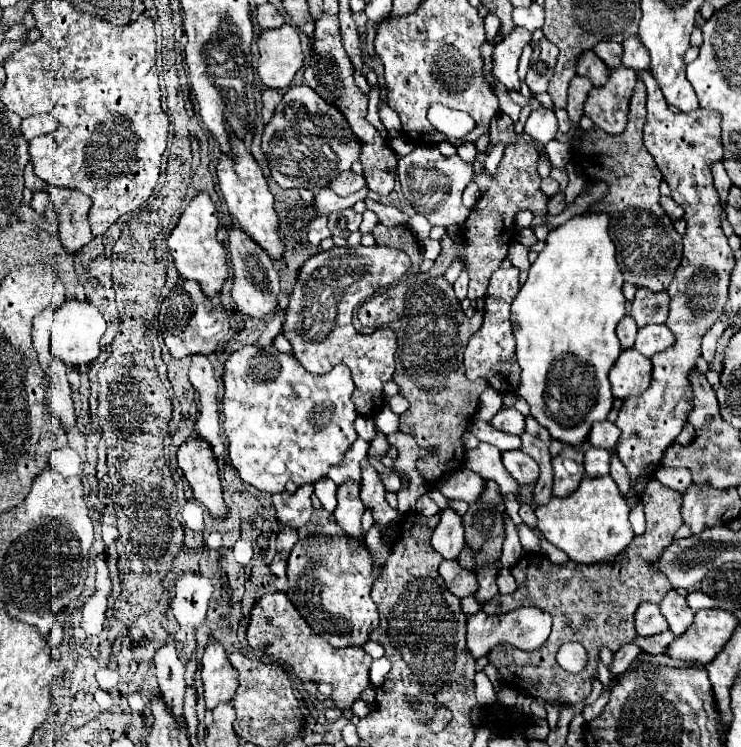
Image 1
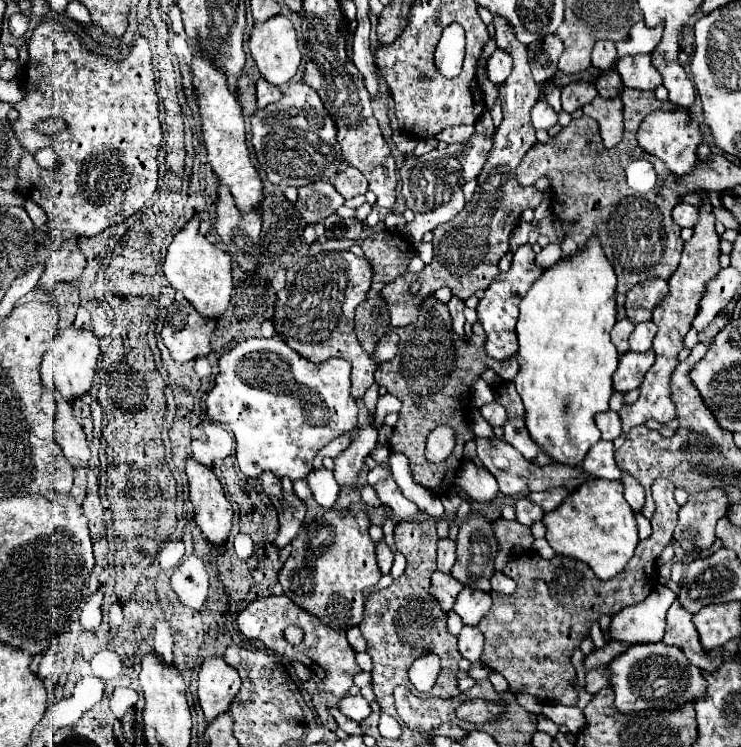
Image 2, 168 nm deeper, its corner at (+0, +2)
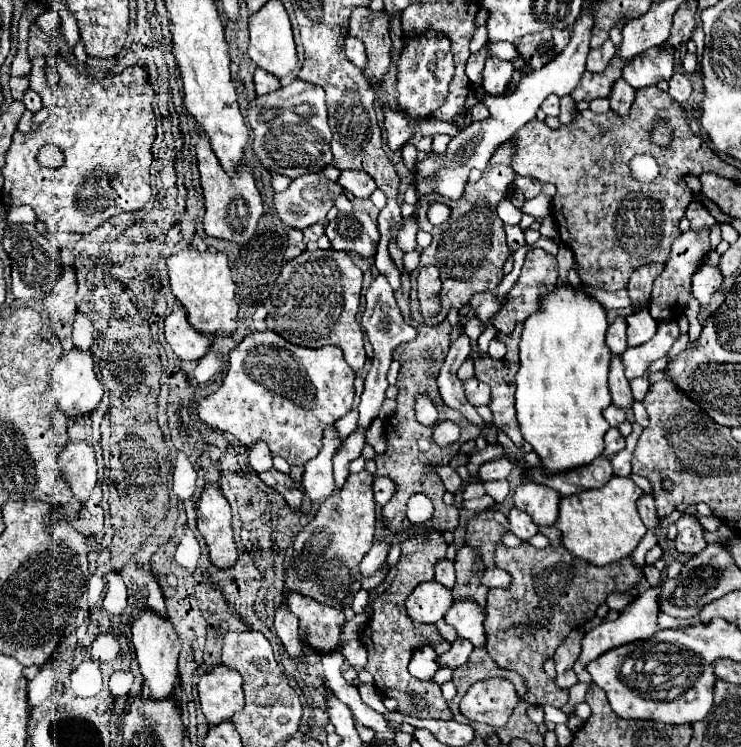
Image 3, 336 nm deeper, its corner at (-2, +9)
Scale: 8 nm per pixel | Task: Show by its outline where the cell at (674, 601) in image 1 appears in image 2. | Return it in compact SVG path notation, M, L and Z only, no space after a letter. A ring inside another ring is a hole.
M675 599L675 603L667 611L667 631L665 631L663 643L679 647L695 667L705 669L705 671L713 671L723 661L721 659L711 661L709 657L705 657L707 653L703 651L703 647L699 643L699 635L695 631L691 617L693 615L679 603L679 599Z

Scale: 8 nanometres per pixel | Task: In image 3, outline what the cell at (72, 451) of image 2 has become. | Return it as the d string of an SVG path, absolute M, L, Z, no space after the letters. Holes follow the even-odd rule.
M69 442L65 452L61 454L59 466L63 470L63 480L71 488L73 496L83 504L95 482L97 482L97 466L95 466L95 452L87 442Z

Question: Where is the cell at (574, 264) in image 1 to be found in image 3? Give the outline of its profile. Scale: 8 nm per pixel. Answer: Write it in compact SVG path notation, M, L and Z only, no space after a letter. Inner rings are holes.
M571 286L555 288L549 296L545 296L545 300L541 300L541 310L525 320L519 352L521 368L517 372L515 410L521 434L541 458L541 470L547 476L589 466L605 450L603 436L609 430L609 422L603 418L603 410L611 404L611 392L607 386L611 352L605 344L605 332L605 308L591 300L585 292L575 292Z

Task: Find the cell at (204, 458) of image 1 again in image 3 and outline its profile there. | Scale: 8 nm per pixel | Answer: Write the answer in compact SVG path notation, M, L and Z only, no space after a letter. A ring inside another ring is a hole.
M205 486L201 500L197 502L197 528L209 548L209 560L213 566L227 570L237 562L237 544L231 528L231 508L221 490Z

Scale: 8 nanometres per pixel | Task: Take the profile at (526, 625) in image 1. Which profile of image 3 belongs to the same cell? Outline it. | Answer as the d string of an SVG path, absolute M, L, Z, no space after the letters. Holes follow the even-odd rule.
M457 638L451 644L449 652L443 652L443 654L437 656L437 664L441 668L457 668L457 666L461 666L461 664L467 662L467 658L469 658L471 652L473 652L473 644L469 644L469 640Z

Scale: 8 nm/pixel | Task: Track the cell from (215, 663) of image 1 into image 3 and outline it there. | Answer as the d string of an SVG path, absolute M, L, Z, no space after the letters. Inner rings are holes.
M223 664L215 666L199 680L199 702L209 726L229 720L237 710L243 708L241 686L241 674L225 668Z

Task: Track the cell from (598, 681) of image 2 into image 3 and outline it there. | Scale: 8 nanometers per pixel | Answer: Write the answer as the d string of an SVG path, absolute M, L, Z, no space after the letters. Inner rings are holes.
M575 684L575 686L571 686L569 688L569 700L567 700L567 704L561 708L565 714L573 714L575 712L575 708L577 708L577 704L581 704L583 702L583 698L585 698L585 692L587 692L587 688L589 688L589 684Z

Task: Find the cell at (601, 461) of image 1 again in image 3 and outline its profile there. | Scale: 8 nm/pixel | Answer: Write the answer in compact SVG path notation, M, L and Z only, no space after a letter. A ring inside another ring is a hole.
M609 428L607 434L605 434L605 452L603 452L603 456L611 458L615 452L619 452L623 448L625 448L625 438L619 434L617 428Z

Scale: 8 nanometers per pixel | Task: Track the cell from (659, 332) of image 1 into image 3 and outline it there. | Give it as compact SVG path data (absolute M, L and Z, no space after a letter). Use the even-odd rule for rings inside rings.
M645 308L627 314L625 322L627 322L627 344L629 346L645 344L657 332L657 320L653 320L653 316Z

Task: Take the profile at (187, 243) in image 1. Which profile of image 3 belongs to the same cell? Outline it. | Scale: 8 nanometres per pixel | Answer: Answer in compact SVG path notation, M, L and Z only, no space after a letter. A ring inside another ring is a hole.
M187 246L179 254L167 258L171 290L187 312L187 322L201 334L231 336L237 330L239 304L235 300L235 284L225 254L197 252Z

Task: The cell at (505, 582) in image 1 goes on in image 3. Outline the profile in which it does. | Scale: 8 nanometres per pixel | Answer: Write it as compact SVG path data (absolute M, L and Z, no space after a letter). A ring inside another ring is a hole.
M487 568L483 570L481 584L485 584L487 588L505 588L509 586L509 574L501 568Z

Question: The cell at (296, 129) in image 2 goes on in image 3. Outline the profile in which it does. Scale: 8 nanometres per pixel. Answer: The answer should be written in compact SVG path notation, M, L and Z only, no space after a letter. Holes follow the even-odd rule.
M295 80L273 94L257 96L247 106L247 122L253 130L253 150L271 172L293 180L303 174L319 172L333 160L329 152L331 130L327 124L325 92L317 84Z

